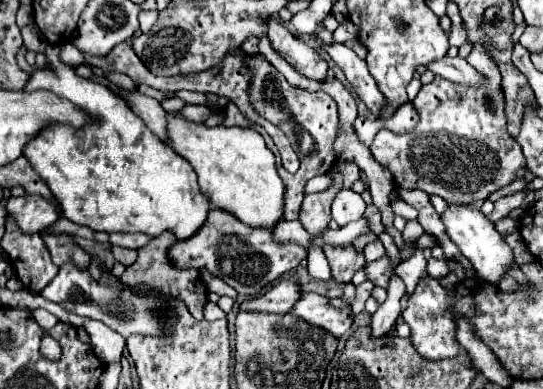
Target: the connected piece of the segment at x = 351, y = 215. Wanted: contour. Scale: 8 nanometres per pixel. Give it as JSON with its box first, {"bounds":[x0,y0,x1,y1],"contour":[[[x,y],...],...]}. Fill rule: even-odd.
{"bounds":[332,188,366,226],"contour":[[[342,188],[336,194],[334,202],[332,202],[332,218],[340,226],[344,226],[344,224],[348,224],[352,220],[362,218],[364,216],[364,208],[366,208],[366,204],[364,204],[364,200],[362,200],[360,194],[356,194],[354,190]]]}

